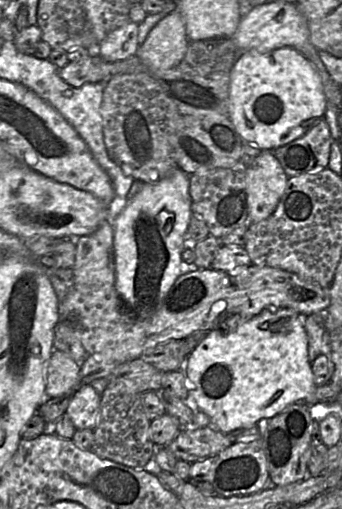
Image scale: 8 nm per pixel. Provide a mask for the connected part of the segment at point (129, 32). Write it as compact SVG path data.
M128 21L110 32L97 46L96 53L107 62L117 62L136 55L139 24Z

